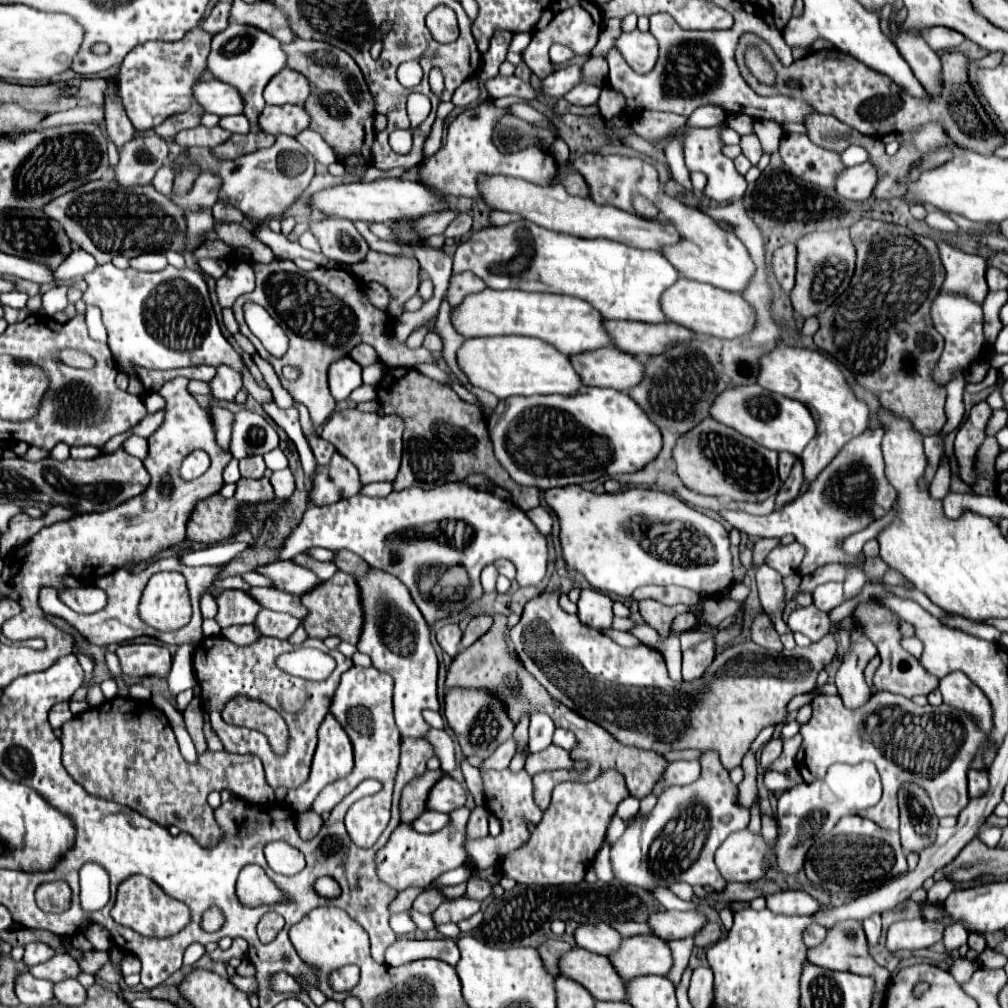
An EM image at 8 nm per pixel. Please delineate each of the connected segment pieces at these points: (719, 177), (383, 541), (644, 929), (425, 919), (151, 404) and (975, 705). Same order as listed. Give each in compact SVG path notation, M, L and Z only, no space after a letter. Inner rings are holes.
M693 128L687 132L685 136L685 144L683 144L683 152L685 152L685 164L689 168L689 172L699 170L707 176L709 184L705 188L705 196L709 200L715 202L733 202L743 198L745 190L747 190L747 182L745 178L735 170L733 160L725 158L721 154L721 140L719 140L719 128Z
M463 482L443 484L433 490L405 488L401 492L391 492L389 496L383 496L383 498L357 494L357 496L339 500L337 504L331 504L327 508L307 508L301 524L293 530L293 534L287 538L285 546L281 548L279 560L289 560L305 552L307 548L327 548L333 552L349 550L361 556L373 568L379 568L383 572L397 576L409 588L415 604L419 606L419 610L423 612L429 624L455 616L481 598L479 574L489 562L495 562L497 558L511 560L519 572L519 586L527 588L527 586L537 586L545 578L547 560L549 560L547 538L537 530L537 526L525 516L523 510L519 510L513 502L507 502L487 490L479 490ZM443 520L463 520L465 524L473 528L473 538L471 538L469 548L465 548L465 552L445 546L437 542L435 538L419 536L425 524L443 522ZM441 560L445 560L445 564L461 564L469 572L469 584L465 584L467 574L461 566L449 568L451 572L437 568L441 576L437 578L433 588L431 586L425 588L425 596L435 596L441 600L425 600L425 596L419 590L421 568L425 568L425 564L441 564ZM449 582L457 582L465 588L459 598L443 598L447 596L447 592L453 594L449 590L453 588Z
M613 922L613 928L619 930L623 936L653 934L649 924L639 924L639 922Z
M409 910L409 914L411 914L411 918L415 920L415 924L417 924L417 928L419 930L433 930L435 928L435 924L433 924L433 918L429 916L429 914L421 914L421 912L417 912L417 910Z
M157 393L149 394L144 400L145 406L149 414L165 408L165 400Z
M953 672L945 678L941 678L939 692L941 692L945 704L969 712L977 720L979 728L983 728L989 734L991 704L987 700L987 696L963 672Z

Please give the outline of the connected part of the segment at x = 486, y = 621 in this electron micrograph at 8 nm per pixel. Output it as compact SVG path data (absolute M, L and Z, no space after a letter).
M481 614L481 616L475 616L471 622L469 622L469 626L467 626L467 630L463 632L463 640L461 640L461 648L469 648L475 640L479 640L487 630L489 630L489 626L491 626L491 616L487 616L487 614Z

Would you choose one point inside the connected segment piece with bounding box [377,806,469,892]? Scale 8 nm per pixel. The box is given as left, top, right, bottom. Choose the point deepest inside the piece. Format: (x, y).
(408, 859)

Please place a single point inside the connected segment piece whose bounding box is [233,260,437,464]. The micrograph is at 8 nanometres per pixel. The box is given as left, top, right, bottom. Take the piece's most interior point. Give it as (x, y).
(326, 313)

